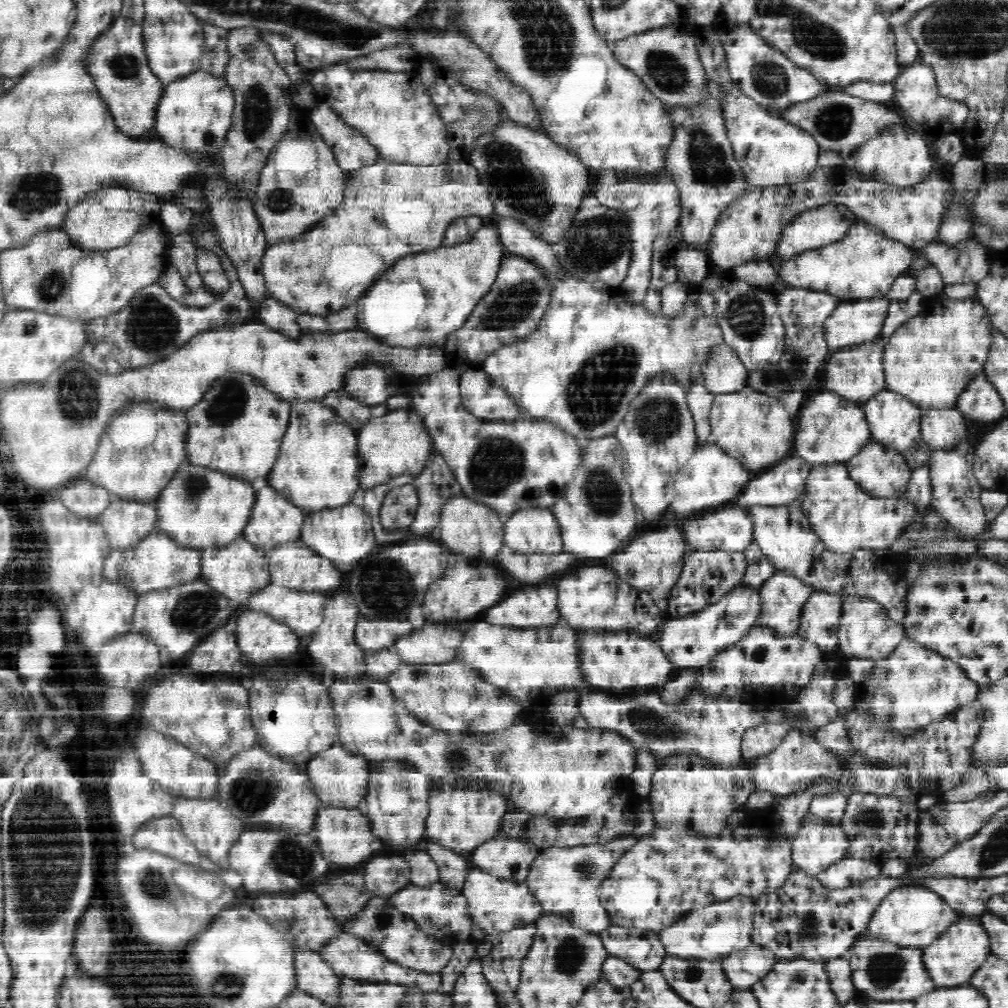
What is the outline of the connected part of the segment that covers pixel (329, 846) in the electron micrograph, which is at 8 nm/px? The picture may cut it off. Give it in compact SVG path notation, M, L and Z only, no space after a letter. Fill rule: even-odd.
M321 805L317 810L312 827L316 830L312 832L316 832L318 846L326 862L350 866L350 864L360 864L372 856L374 833L372 833L369 818L362 812L364 812L363 808L342 805Z

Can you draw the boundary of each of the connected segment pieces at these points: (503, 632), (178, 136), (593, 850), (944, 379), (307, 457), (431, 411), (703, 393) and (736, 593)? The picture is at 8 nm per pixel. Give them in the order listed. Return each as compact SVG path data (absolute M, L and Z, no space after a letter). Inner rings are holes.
M559 619L554 624L538 628L516 628L508 625L488 624L488 622L476 622L460 643L457 658L462 660L470 668L478 672L486 682L503 689L508 695L518 699L523 708L532 704L524 704L526 698L532 700L532 694L540 694L546 688L560 688L570 690L570 688L586 689L592 691L594 688L585 682L580 665L580 638L577 638L577 631L570 628L565 620Z
M198 70L166 85L152 133L168 145L217 151L225 146L233 122L234 92L224 77Z
M633 834L604 845L545 846L536 854L526 880L536 901L540 900L543 914L560 914L594 933L610 927L611 917L599 900L599 888L620 857L636 845L637 840L638 837Z
M978 294L972 298L966 298L966 300L954 300L954 302L950 298L946 298L945 295L944 298L938 298L930 310L924 308L923 302L922 310L918 316L906 321L883 344L885 389L900 393L908 400L914 401L923 410L954 407L961 393L962 370L966 372L964 382L970 382L978 372L984 370L989 344L996 331L1000 332L1000 328L994 324L988 306L985 306Z
M322 400L293 403L289 421L280 454L266 477L267 482L307 512L336 508L351 501L352 494L358 490L360 474L357 433L333 408L324 406Z
M447 366L438 372L422 375L415 383L415 390L412 392L413 395L410 399L412 410L421 417L424 421L424 427L428 429L428 434L434 444L433 450L442 454L447 464L450 465L451 472L454 473L455 479L461 486L461 493L464 493L464 495L470 497L474 501L482 501L488 507L495 509L503 518L511 515L515 510L520 510L520 508L536 508L538 505L540 508L552 508L556 504L556 501L560 500L560 497L564 495L566 483L570 480L574 470L582 464L583 443L580 442L579 438L568 433L567 430L563 430L560 425L556 425L555 422L551 422L547 418L542 420L532 416L524 416L522 412L520 412L516 420L506 420L506 422L500 422L500 420L484 420L474 416L463 407L463 402L459 393L460 379L460 374Z
M698 377L694 386L688 387L686 391L688 408L696 424L697 439L700 445L704 445L711 441L710 415L715 394L708 392L703 377Z
M738 584L708 608L701 609L692 615L670 619L652 635L654 642L666 655L666 658L678 669L687 671L706 666L725 648L736 644L751 631L762 614L762 597L760 587Z

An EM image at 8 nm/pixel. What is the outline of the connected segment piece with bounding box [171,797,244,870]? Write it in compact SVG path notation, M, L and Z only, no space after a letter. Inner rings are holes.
M178 797L174 799L171 815L179 820L184 834L187 834L188 839L196 844L198 852L202 852L206 858L210 858L220 868L230 870L228 852L232 845L240 839L242 830L244 830L242 821L226 805L220 803L218 798Z

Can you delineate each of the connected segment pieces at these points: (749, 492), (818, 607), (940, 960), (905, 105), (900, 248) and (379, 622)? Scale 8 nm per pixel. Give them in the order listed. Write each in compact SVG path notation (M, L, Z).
M786 456L771 468L756 473L736 498L739 507L784 505L798 500L805 490L811 466L799 456Z
M814 591L803 608L796 633L815 641L825 652L838 649L837 630L846 593Z
M960 915L949 928L945 929L944 933L923 949L923 961L935 983L935 988L970 982L976 970L990 953L989 944L989 936L986 928L983 927L980 915Z
M913 61L904 66L902 72L894 80L895 95L894 100L898 104L900 111L911 117L918 123L918 131L922 132L926 138L940 137L946 138L948 134L955 133L961 128L967 119L970 109L967 104L960 100L950 100L941 98L938 94L934 67L926 61Z
M856 219L840 240L800 253L788 259L788 263L778 264L777 268L788 287L815 289L846 302L888 297L896 277L912 268L912 264L914 251L909 246L884 236L863 219Z
M360 616L356 623L356 640L366 652L376 652L391 648L393 644L414 630L410 620L392 620L391 618L364 618Z

